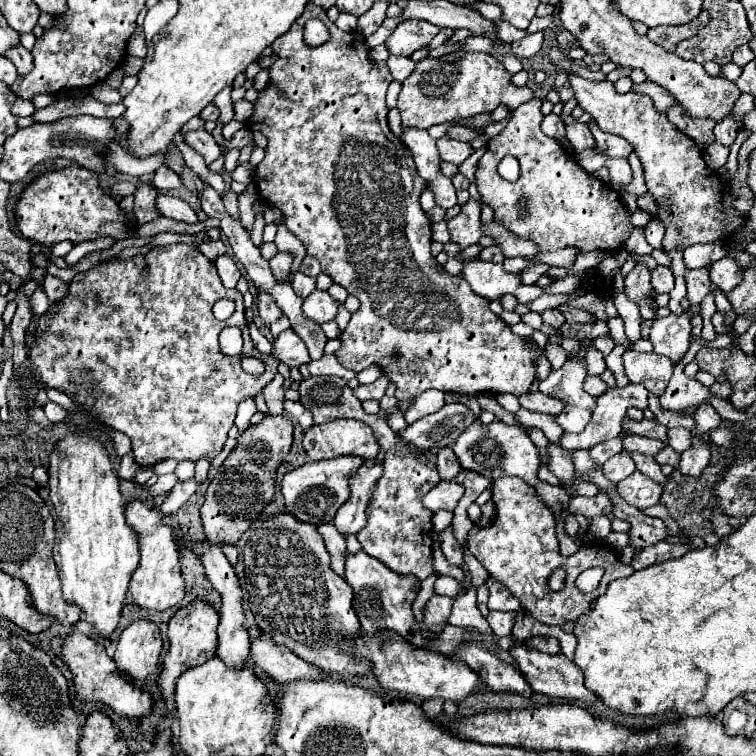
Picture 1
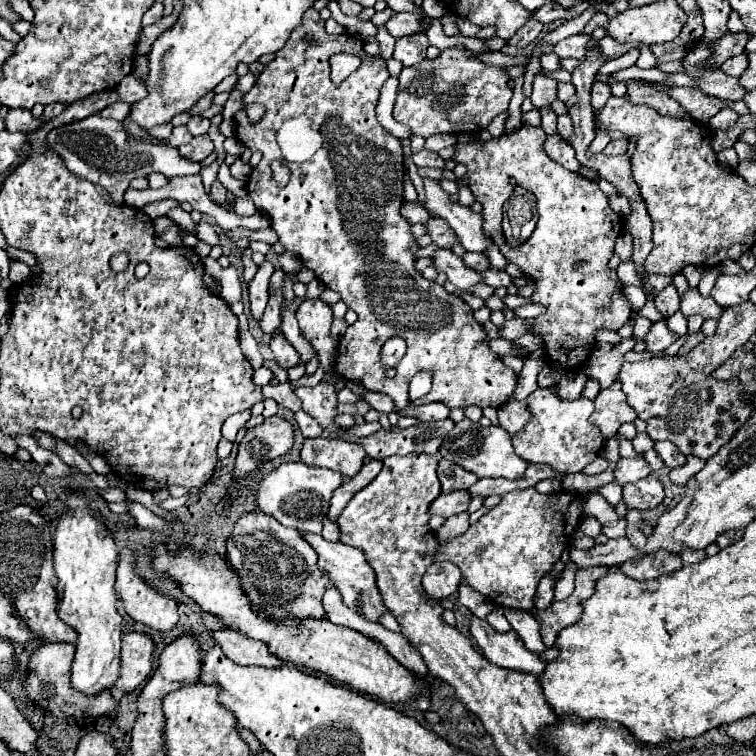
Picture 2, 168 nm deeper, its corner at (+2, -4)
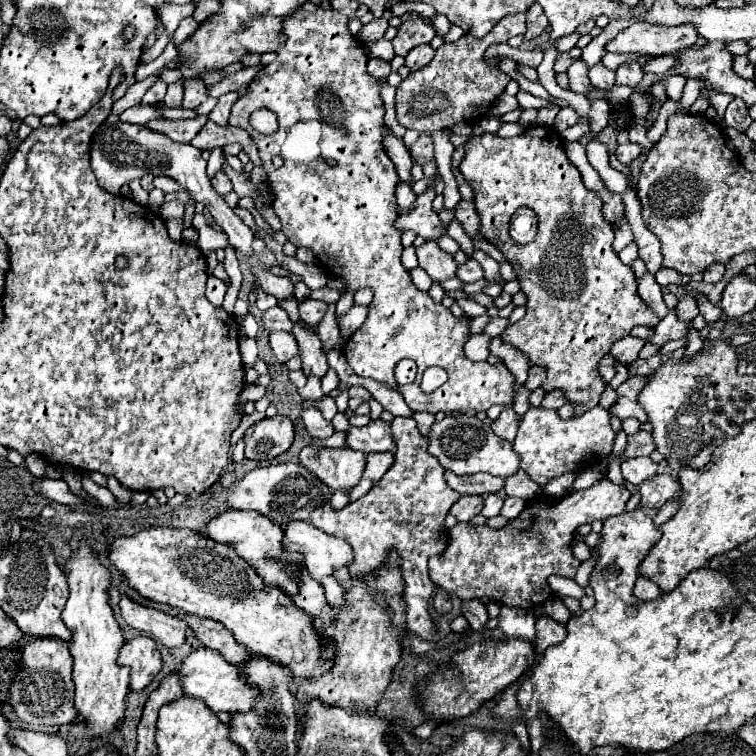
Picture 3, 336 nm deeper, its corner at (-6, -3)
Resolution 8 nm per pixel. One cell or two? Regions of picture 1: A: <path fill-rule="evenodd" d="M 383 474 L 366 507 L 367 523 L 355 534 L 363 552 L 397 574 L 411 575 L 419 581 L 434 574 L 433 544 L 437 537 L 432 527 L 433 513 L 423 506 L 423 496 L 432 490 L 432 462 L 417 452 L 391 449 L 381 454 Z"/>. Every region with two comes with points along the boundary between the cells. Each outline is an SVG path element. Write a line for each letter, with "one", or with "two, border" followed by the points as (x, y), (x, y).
A: one

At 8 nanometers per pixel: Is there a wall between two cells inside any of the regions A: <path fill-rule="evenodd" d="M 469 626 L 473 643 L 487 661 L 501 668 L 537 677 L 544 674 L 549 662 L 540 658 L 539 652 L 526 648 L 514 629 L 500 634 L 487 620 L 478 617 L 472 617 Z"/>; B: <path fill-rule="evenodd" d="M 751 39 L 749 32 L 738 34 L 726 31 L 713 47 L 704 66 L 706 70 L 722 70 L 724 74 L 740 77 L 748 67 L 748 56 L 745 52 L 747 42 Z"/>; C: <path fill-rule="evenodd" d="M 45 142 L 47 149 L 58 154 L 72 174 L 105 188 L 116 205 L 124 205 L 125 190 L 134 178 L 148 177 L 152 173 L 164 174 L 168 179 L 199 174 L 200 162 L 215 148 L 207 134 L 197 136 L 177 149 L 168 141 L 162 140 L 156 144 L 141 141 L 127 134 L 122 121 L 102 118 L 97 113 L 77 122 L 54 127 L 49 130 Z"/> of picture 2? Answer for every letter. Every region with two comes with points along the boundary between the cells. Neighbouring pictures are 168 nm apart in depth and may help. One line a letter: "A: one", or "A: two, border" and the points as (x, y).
A: one
B: two, border (745, 52), (733, 55), (718, 68)
C: two, border (177, 148), (177, 151), (183, 157), (199, 163)

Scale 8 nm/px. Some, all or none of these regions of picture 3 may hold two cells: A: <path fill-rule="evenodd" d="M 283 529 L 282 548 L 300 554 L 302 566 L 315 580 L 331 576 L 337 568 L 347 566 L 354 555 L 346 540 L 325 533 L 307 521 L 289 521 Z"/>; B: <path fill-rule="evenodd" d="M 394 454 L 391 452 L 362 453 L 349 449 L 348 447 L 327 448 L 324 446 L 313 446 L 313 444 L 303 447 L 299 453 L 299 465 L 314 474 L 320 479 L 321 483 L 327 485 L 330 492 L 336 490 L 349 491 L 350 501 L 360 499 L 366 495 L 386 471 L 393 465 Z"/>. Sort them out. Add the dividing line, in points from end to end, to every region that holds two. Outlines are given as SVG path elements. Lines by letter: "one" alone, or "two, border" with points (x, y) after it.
A: one
B: two, border (367, 454), (361, 478), (348, 490)

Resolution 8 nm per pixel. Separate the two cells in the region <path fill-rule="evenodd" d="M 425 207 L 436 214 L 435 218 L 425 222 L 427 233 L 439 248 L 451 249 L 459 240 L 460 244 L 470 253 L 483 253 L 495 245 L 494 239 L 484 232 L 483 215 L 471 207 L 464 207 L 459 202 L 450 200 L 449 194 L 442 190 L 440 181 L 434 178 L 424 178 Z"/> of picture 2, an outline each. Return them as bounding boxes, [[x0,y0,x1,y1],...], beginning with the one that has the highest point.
[[424,178,495,253],[425,217,457,249]]

